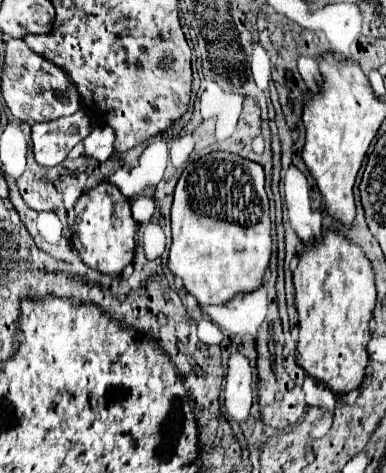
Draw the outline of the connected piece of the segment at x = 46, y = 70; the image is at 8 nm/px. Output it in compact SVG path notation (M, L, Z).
M12 38L6 42L2 96L12 116L26 124L58 120L60 116L70 116L82 108L80 94L70 82L70 76L64 74L62 68L56 68L56 64L52 64L50 60L44 60L44 56L40 58L36 52L32 52L22 38Z

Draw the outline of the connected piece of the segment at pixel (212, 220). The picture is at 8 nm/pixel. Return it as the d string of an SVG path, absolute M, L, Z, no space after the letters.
M212 152L196 162L190 162L174 190L172 202L172 246L168 268L182 278L184 288L198 298L200 306L228 304L236 294L254 292L264 282L264 274L272 254L268 196L264 190L264 168L252 160L228 152Z

